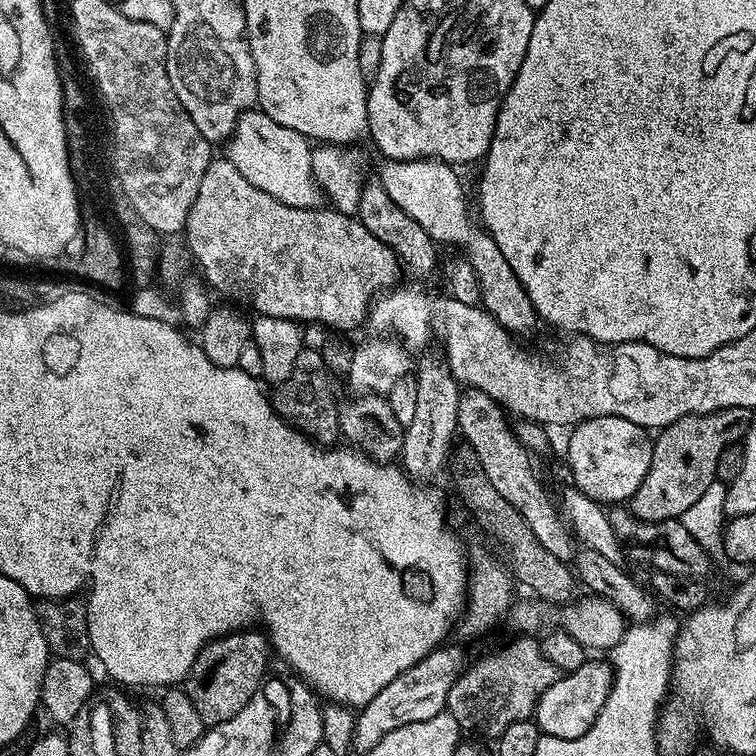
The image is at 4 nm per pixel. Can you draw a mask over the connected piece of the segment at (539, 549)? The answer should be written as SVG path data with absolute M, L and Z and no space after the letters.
M462 442L451 451L448 463L449 474L461 500L474 508L475 518L482 524L487 523L491 532L506 548L512 562L510 568L513 577L557 606L569 603L574 596L572 591L578 588L578 580L573 569L565 561L554 558L550 550L546 550L546 546L535 537L533 528L522 518L521 512L515 510L514 506L511 506L510 502L491 485L482 462L478 461L478 454L475 454L471 446Z

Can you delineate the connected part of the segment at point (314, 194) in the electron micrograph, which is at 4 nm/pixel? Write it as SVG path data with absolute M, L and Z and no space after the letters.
M249 110L238 118L231 136L226 141L226 159L234 162L238 174L258 190L278 198L286 206L319 208L322 204L320 183L312 173L312 149L307 136L290 130L259 110Z

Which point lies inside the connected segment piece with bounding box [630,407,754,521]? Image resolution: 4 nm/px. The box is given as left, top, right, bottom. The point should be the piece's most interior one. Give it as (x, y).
(684, 461)

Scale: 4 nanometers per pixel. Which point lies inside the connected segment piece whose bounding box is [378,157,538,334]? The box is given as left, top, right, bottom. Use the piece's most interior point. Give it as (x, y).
(429, 190)

